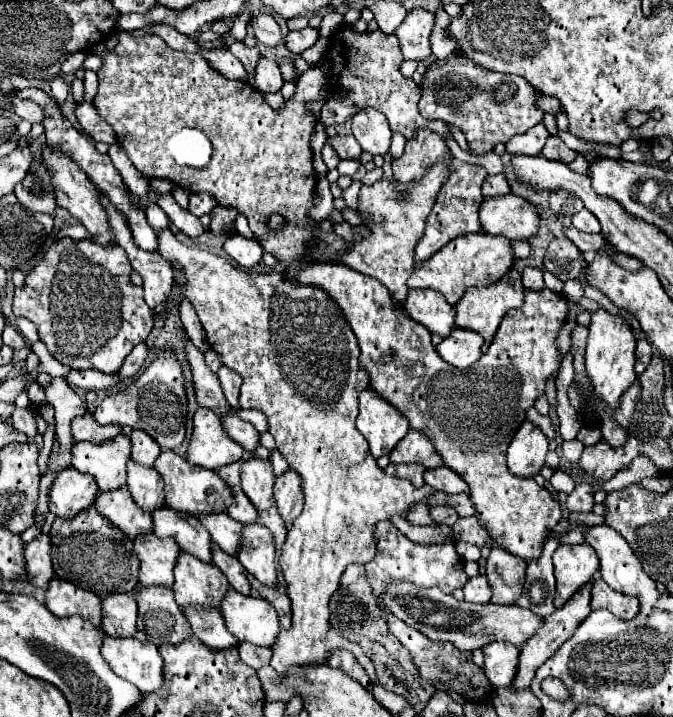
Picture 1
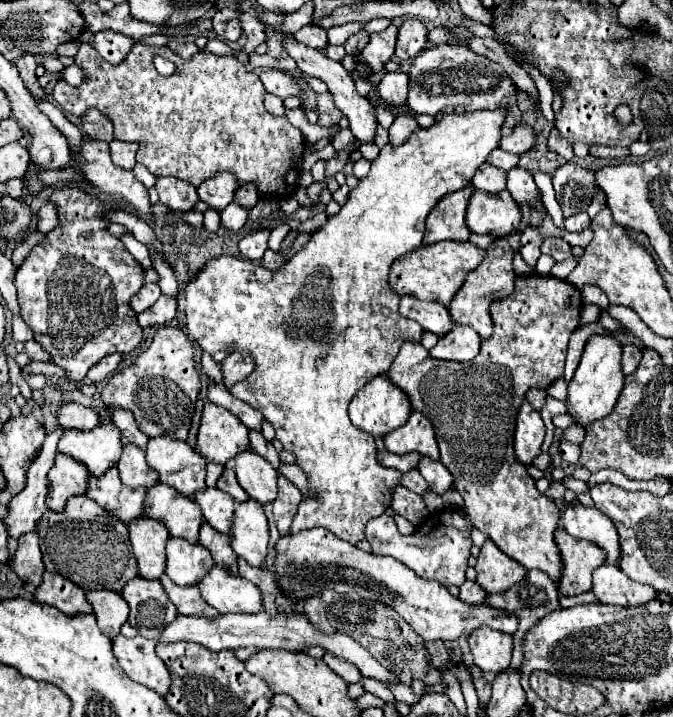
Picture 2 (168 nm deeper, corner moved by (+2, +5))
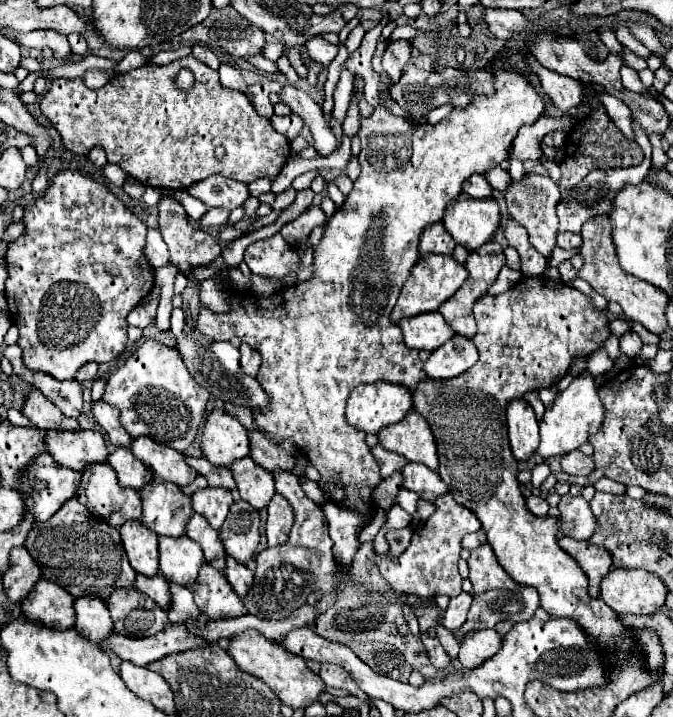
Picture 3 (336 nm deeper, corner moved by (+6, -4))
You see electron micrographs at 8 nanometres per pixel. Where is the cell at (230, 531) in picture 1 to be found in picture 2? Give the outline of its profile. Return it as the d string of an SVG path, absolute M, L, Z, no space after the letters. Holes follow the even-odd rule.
M206 488L204 492L198 492L194 496L196 504L202 508L204 520L222 534L230 532L232 518L234 518L234 500L220 492L218 488Z

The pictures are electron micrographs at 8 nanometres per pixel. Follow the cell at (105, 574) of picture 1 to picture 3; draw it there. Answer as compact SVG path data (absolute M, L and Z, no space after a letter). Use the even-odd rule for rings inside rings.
M76 497L68 499L48 521L34 521L24 547L42 569L42 577L54 581L72 597L96 595L106 599L116 587L130 587L136 579L136 571L130 567L122 549L118 529L88 513ZM90 551L98 551L94 553L98 557L88 559Z

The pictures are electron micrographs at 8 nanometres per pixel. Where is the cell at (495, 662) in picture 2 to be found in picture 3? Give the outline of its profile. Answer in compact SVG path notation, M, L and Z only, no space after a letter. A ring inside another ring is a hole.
M494 629L484 631L472 631L464 635L460 641L460 653L458 661L464 669L474 669L482 665L488 657L492 657L502 647L502 637Z

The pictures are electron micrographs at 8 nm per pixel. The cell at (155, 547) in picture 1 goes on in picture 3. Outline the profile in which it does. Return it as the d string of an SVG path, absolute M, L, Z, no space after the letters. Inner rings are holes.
M128 521L120 529L122 545L134 571L148 577L158 573L158 535L140 521Z

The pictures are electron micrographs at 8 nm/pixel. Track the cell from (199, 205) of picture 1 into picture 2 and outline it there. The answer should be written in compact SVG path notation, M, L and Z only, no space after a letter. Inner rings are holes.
M220 172L220 176L214 176L198 186L198 196L202 202L206 202L214 210L224 210L232 202L232 196L236 192L238 184L232 172Z

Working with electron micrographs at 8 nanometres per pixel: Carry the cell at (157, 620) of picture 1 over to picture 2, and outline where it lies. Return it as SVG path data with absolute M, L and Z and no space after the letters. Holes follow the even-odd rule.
M136 576L122 588L120 594L130 606L128 622L144 638L158 640L164 628L178 616L176 606L164 592L160 580L146 580Z

